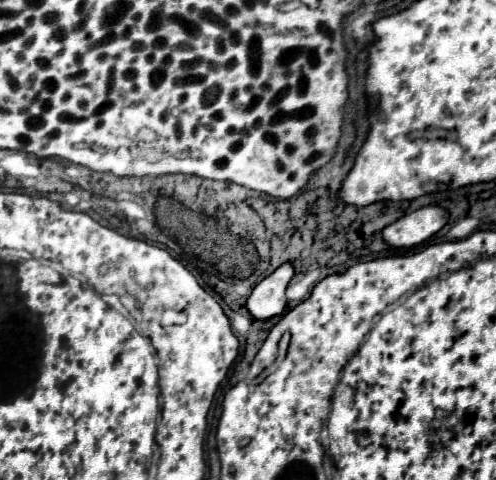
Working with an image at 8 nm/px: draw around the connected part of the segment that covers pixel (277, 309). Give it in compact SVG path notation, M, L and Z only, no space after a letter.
M285 262L253 288L253 294L247 300L247 310L253 314L253 318L267 320L279 316L285 310L287 306L285 290L293 274L295 274L293 264Z

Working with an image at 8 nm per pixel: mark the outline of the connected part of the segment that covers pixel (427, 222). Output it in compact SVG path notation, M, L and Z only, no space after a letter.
M423 206L397 222L385 226L381 230L383 240L393 248L411 248L419 246L427 238L431 238L435 232L439 232L449 220L447 210L439 206Z

